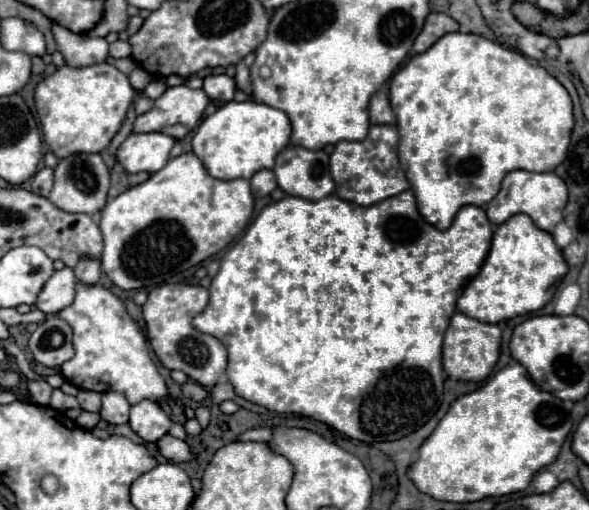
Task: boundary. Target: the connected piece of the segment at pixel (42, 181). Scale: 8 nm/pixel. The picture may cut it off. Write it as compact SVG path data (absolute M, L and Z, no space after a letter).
M42 168L32 178L32 192L38 194L38 196L48 196L52 184L54 184L54 170L52 168Z

